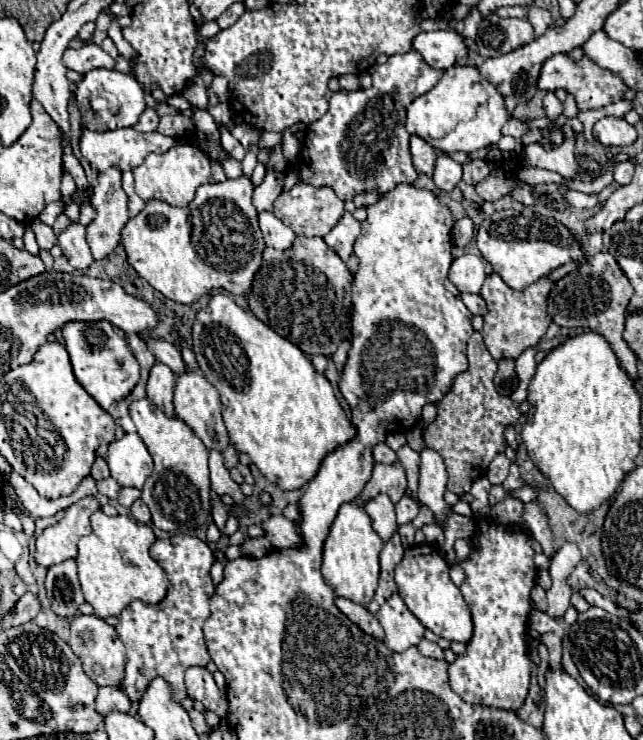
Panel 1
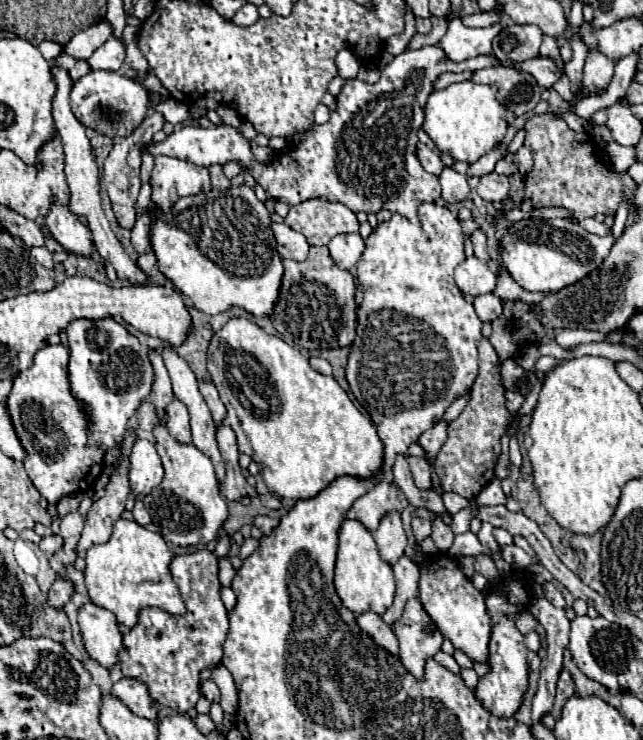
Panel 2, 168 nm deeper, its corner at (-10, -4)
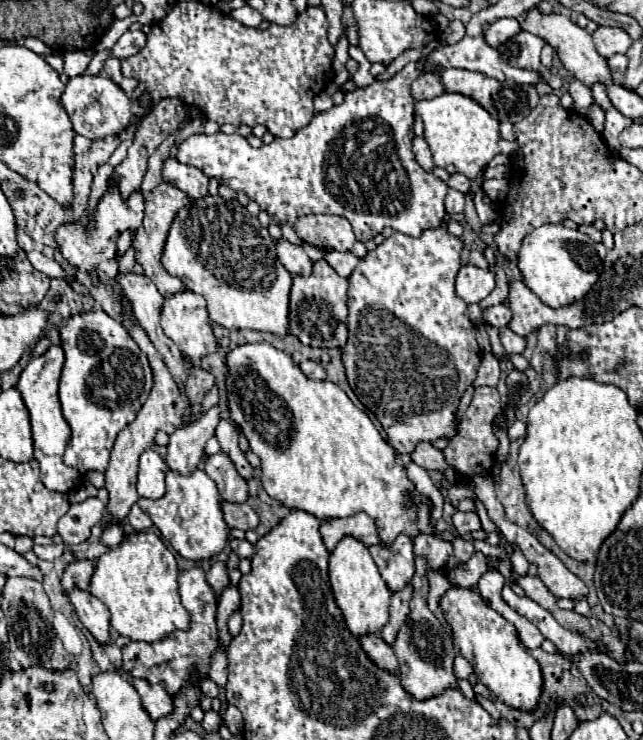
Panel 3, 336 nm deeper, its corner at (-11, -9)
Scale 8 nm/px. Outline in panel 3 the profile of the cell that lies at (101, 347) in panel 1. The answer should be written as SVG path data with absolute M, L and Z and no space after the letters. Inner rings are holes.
M105 311L75 313L65 321L65 325L61 325L59 333L61 333L61 347L65 351L65 365L59 379L59 401L63 417L71 427L71 439L65 447L63 461L67 467L77 469L79 473L87 471L105 473L117 433L135 419L137 411L143 407L145 399L149 397L149 391L153 387L153 373L147 357L145 357L145 367L141 365L141 349L131 339L127 329L119 321L109 317Z

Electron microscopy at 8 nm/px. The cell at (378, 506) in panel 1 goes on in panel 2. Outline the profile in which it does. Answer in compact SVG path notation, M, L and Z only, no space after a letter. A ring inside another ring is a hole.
M388 512L380 520L380 526L374 530L374 538L376 538L376 544L378 544L380 556L388 564L394 564L404 554L404 548L408 546L406 532L402 528L400 512Z

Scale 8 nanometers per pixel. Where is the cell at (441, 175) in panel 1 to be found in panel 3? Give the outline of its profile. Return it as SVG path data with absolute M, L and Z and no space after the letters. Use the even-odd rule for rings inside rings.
M449 189L447 193L447 199L445 199L445 209L449 215L453 213L463 213L463 207L465 207L465 195L455 191L455 189Z

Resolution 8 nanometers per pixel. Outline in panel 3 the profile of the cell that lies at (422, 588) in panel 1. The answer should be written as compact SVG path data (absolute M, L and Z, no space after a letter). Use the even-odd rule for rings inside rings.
M451 587L441 599L441 609L447 623L453 627L455 645L473 665L475 675L491 691L491 695L513 709L535 711L543 693L543 675L539 663L529 655L527 647L521 645L515 625L505 621L497 611L489 609L489 605L473 589Z

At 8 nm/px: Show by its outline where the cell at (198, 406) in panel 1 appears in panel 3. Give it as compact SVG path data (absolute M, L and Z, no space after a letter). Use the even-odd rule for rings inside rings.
M219 451L217 455L211 455L205 461L203 471L217 483L217 489L225 501L231 501L231 503L247 501L249 497L247 481L237 473L235 465L223 451Z

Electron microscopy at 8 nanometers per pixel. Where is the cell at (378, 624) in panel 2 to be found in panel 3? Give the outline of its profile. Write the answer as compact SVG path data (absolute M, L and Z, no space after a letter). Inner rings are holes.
M365 635L359 639L363 651L367 653L367 657L379 665L379 669L387 669L389 673L395 673L399 671L399 663L397 663L397 657L391 649L391 645L387 645L379 635Z

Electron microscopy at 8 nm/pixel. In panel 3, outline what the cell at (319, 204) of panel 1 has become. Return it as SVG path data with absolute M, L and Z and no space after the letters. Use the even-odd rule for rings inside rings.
M305 215L295 223L297 235L323 251L351 251L355 235L351 223L337 215Z

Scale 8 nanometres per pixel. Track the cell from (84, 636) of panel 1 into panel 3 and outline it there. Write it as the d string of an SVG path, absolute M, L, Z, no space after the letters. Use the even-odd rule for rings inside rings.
M81 589L69 591L69 601L73 603L79 621L93 633L93 637L101 643L107 643L111 637L107 605L101 603L97 597L93 597L89 591L81 591Z

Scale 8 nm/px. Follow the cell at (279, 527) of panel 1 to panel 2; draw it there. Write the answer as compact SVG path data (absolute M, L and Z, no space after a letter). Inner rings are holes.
M258 516L258 518L254 520L254 526L258 526L264 536L268 536L270 532L274 532L274 530L278 528L278 524L280 524L280 520L270 518L270 516Z

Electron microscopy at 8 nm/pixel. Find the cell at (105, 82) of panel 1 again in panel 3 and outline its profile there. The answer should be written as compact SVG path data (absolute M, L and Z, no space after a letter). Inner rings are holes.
M79 75L71 77L65 83L65 91L59 99L63 109L67 111L73 129L87 137L87 139L103 139L107 135L119 135L121 131L127 129L127 125L133 121L133 99L129 99L119 85L115 85L111 79L103 75Z

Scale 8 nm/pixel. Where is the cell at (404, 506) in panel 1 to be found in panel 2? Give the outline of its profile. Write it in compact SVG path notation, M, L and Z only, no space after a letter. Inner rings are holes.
M412 516L412 532L416 536L416 542L422 542L426 536L430 536L432 532L432 524L430 520L422 520L418 516Z

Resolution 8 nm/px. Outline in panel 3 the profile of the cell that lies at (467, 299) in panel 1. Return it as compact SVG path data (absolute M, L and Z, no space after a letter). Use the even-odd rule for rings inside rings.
M499 303L483 311L483 323L489 323L493 327L505 327L509 321L511 321L511 309L505 303Z

